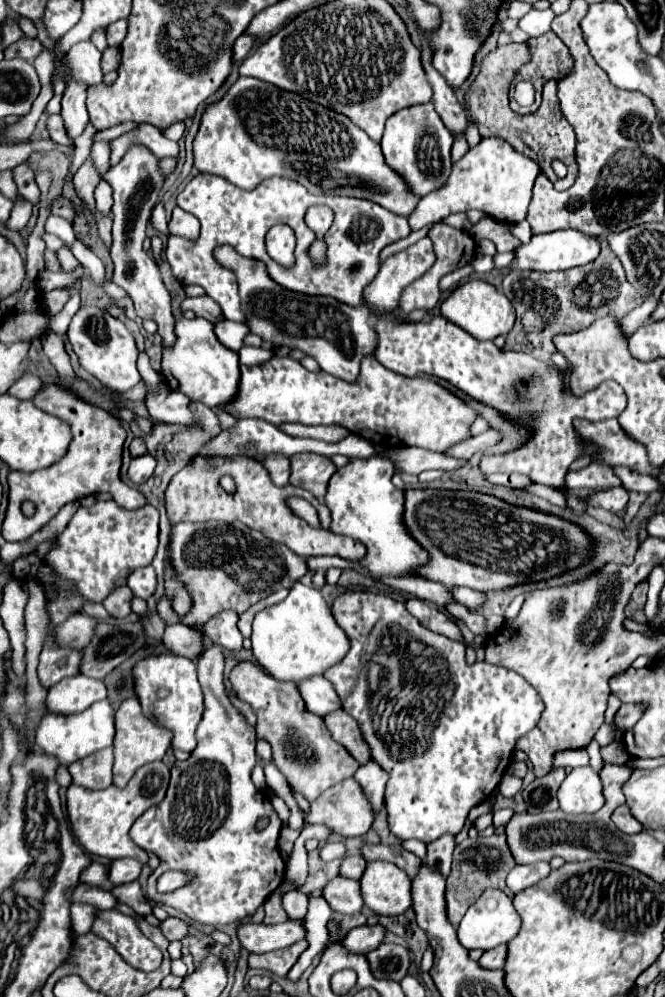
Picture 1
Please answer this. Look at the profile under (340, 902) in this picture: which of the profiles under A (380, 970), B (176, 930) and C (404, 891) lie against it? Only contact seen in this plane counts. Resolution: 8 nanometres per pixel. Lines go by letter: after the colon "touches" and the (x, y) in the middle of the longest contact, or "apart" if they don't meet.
A: apart
B: apart
C: touches (361, 893)

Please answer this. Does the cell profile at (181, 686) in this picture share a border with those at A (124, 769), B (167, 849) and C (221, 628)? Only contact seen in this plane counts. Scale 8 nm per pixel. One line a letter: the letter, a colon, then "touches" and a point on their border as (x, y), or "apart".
A: touches (155, 721)
B: touches (203, 702)
C: apart

